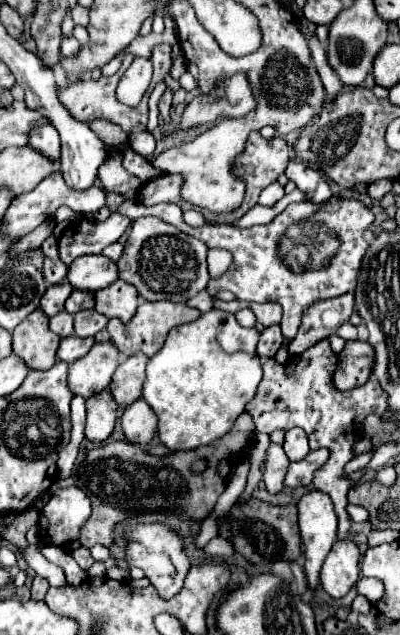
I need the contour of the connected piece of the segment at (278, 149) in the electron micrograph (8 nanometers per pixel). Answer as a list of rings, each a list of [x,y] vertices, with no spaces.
[[[257,131],[255,133],[251,133],[249,135],[249,141],[247,141],[247,147],[245,147],[245,153],[241,155],[241,179],[245,181],[245,196],[241,205],[239,205],[239,209],[235,209],[235,211],[231,211],[231,213],[207,213],[207,217],[209,219],[217,219],[219,223],[233,223],[233,221],[237,221],[239,217],[243,217],[255,203],[257,203],[257,197],[259,197],[259,193],[267,187],[267,185],[271,185],[273,181],[277,181],[277,177],[279,175],[283,175],[285,173],[285,169],[287,169],[287,163],[289,163],[289,147],[287,147],[287,143],[285,143],[285,139],[283,137],[273,137],[273,139],[263,139]]]

